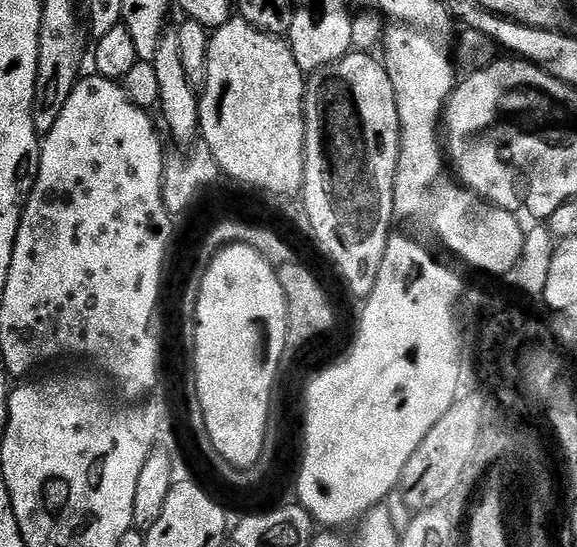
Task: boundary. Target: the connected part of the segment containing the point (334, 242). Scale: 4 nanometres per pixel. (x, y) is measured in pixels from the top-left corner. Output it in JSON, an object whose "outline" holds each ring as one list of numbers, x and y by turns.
{"outline":[[351,51,336,63,315,69,309,74,304,95,304,123,306,124,306,150,304,151,304,179,300,190,300,200,308,209,311,227,309,232,318,240,318,245,330,256,332,264,338,268,346,289,354,297,369,297,372,287,376,287,376,275,380,275,380,263,384,263,384,251,388,247,390,231,394,228,394,180,396,179,396,163,400,151,400,117,396,111,396,95,392,91,392,79,388,79,388,71,381,60,378,61,366,51]]}

